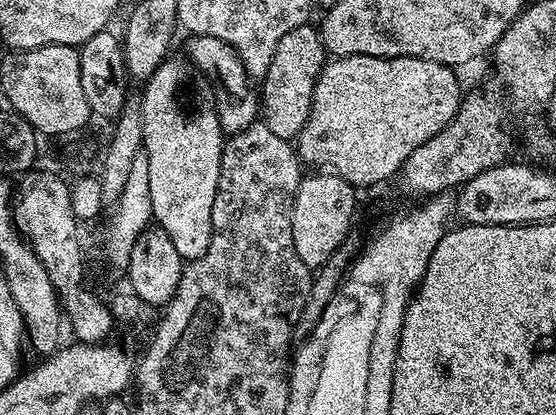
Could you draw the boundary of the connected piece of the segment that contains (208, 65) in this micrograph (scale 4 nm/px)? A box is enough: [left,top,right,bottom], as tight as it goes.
[187,36,262,136]

